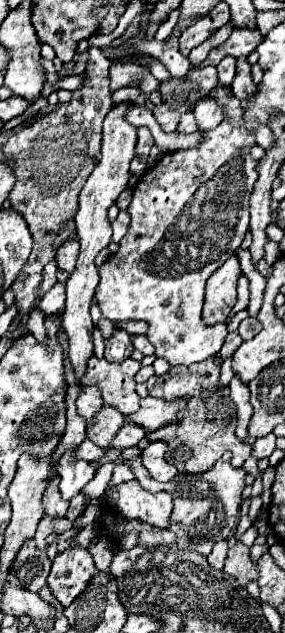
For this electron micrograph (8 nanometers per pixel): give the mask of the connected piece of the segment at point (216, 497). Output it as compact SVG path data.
M224 453L212 469L200 475L188 475L180 473L174 477L174 481L168 483L156 483L158 491L168 491L174 497L174 521L172 529L178 535L178 547L180 549L194 549L202 555L208 555L214 547L214 543L228 539L232 529L236 529L238 523L238 511L242 503L242 491L246 487L246 471L242 467L232 467L230 463L232 453Z

